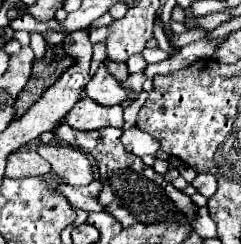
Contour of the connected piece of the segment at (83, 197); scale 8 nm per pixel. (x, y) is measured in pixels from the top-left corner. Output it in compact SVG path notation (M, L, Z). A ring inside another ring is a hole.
M94 181L86 187L72 187L72 185L60 185L60 193L66 195L70 205L74 209L84 211L104 211L104 207L98 203L98 195L102 191L102 183Z

